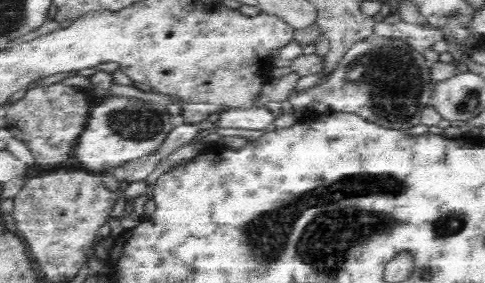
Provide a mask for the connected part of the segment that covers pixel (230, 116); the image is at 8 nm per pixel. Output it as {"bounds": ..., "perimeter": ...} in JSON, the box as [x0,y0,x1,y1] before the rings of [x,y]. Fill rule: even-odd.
{"bounds":[215,106,275,130],"perimeter":[[[266,106],[231,109],[219,112],[215,126],[219,128],[241,128],[241,130],[263,130],[273,123],[275,116]]]}

